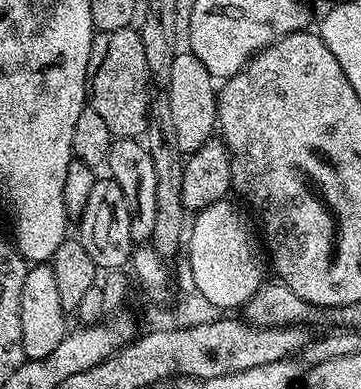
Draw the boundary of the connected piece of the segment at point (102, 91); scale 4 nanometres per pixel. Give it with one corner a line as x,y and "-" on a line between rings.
124,26
115,32
94,33
91,56
87,60
88,109
99,112
99,117
111,128
114,139
140,139
148,128
149,74
143,40
136,29

